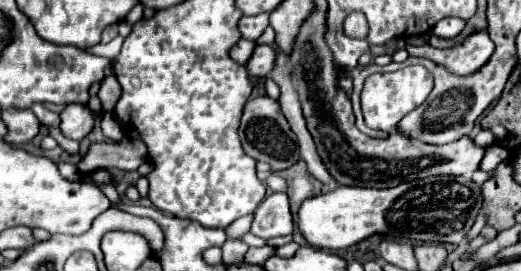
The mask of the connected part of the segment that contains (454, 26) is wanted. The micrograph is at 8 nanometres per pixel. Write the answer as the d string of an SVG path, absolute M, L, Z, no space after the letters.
M445 17L435 23L433 33L439 37L445 37L445 39L453 39L461 33L461 19L459 17Z

